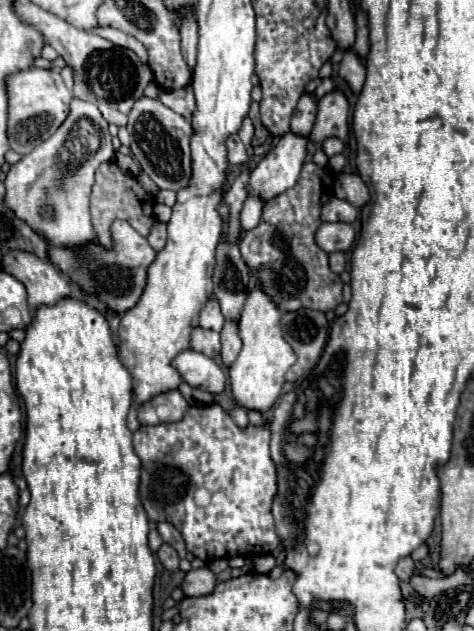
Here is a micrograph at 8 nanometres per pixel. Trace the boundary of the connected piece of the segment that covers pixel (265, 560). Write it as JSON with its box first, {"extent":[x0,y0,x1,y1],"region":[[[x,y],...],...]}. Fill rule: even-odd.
{"extent":[254,554,276,572],"region":[[[264,554],[264,556],[258,556],[254,560],[254,570],[256,572],[270,572],[274,566],[276,566],[276,558],[272,554]]]}

